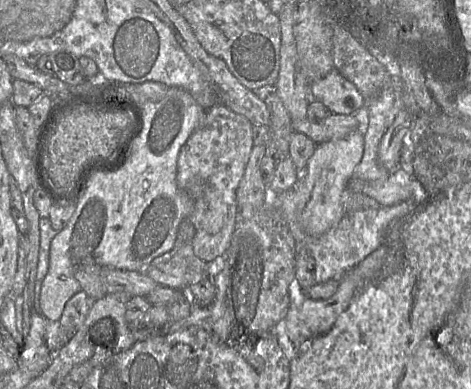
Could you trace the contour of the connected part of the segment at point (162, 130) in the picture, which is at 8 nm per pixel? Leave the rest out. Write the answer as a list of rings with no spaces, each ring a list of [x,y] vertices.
[[[179,87],[171,88],[160,101],[143,105],[142,132],[134,141],[124,166],[114,172],[95,172],[89,178],[86,191],[72,218],[51,242],[49,268],[40,292],[40,307],[46,318],[59,321],[67,301],[82,290],[75,278],[80,267],[100,265],[140,271],[150,265],[154,258],[174,247],[178,228],[194,207],[192,198],[177,184],[177,160],[183,145],[201,124],[204,113],[205,109],[195,101],[191,93]]]

